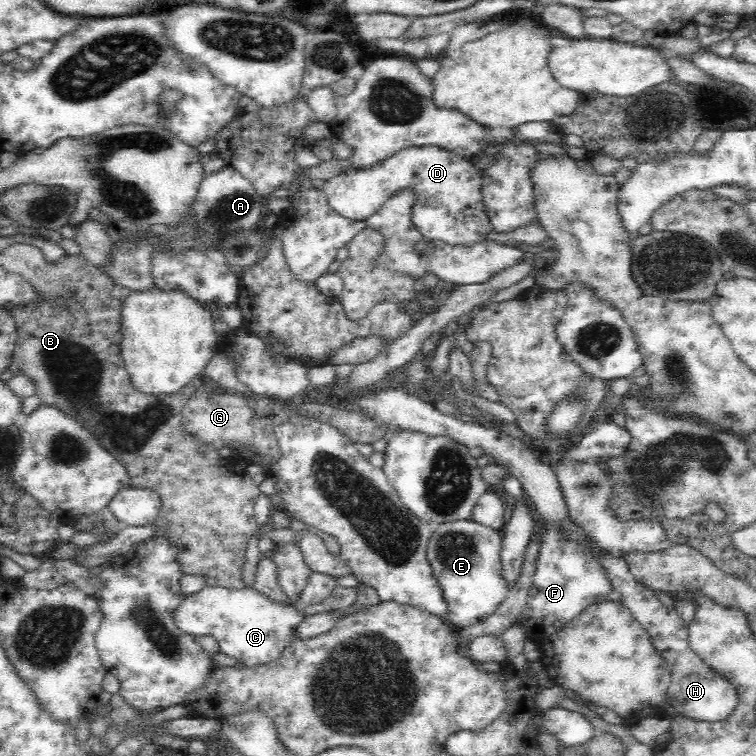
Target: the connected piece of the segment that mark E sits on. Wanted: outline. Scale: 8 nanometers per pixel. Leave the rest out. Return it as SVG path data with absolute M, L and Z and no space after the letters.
M470 519L453 520L433 528L427 559L446 603L443 619L455 629L486 620L506 600L511 586L502 575L502 544L501 533Z

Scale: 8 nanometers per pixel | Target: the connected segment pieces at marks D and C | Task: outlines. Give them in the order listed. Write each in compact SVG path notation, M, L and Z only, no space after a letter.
M437 146L412 147L405 148L374 166L361 169L351 166L343 173L326 179L323 191L335 212L350 220L364 221L376 214L398 190L407 188L415 196L411 206L411 220L423 238L440 241L452 247L455 245L472 247L488 243L495 232L483 207L482 176L483 171L473 164L472 157L460 156L457 152Z
M206 586L194 596L185 596L174 619L180 630L195 637L212 635L224 654L253 667L278 660L284 648L296 641L298 628L307 617L306 611L270 599L253 586L237 589Z

